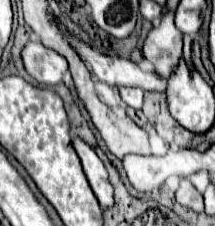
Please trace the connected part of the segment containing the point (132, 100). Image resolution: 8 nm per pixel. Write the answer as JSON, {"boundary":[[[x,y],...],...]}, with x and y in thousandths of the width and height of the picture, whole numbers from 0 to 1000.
{"boundary":[[[563,385],[553,394],[553,412],[563,412],[563,438],[600,465],[600,473],[619,473],[619,482],[656,482],[656,465],[665,465],[665,394],[628,394],[628,385]]]}

